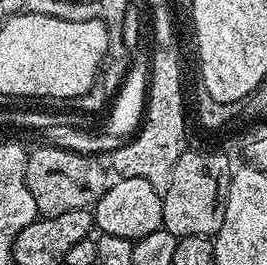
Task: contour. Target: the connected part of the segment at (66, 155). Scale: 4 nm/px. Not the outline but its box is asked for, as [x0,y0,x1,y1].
[26,146,107,216]

